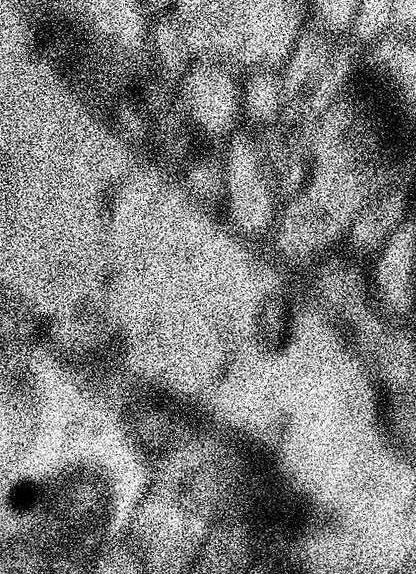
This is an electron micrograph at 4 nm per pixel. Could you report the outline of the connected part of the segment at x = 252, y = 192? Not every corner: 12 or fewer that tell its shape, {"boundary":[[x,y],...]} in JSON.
{"boundary":[[254,136],[223,141],[226,220],[241,237],[273,227],[277,193]]}

